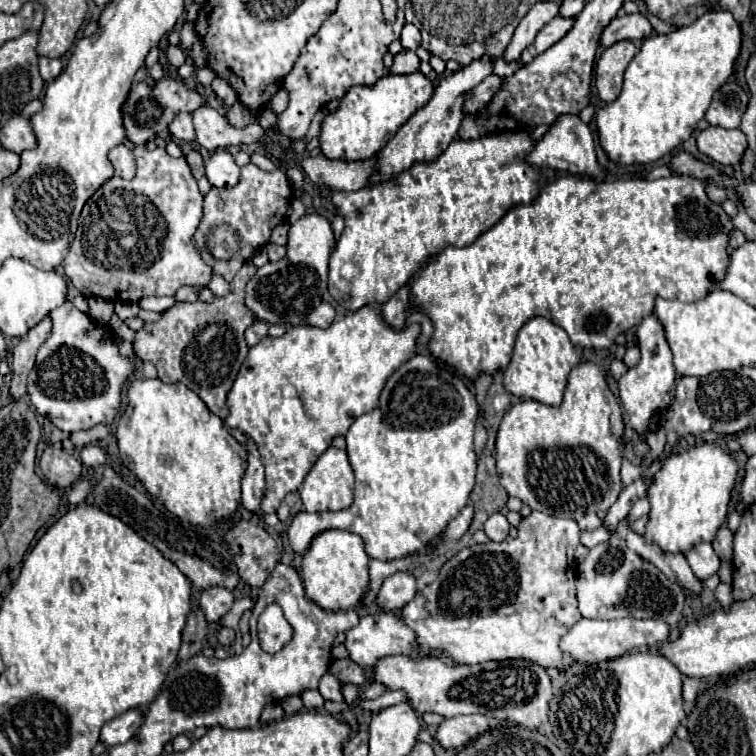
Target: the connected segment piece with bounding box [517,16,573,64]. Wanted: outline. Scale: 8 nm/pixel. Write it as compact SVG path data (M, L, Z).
M555 16L549 24L545 24L545 26L539 30L539 34L537 34L535 40L533 40L533 44L521 52L521 56L519 56L517 62L521 62L521 64L533 62L535 56L543 54L549 46L553 46L557 40L561 40L561 38L569 32L569 26L573 26L573 20L571 20L571 18Z

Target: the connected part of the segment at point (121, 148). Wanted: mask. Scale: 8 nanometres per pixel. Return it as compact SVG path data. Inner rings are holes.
M125 144L115 146L109 152L109 160L115 166L115 176L125 178L125 180L131 180L135 176L135 158L133 158L131 150Z

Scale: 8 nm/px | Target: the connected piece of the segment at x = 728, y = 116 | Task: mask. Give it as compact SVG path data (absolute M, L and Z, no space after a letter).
M733 80L725 82L713 96L713 102L705 114L705 120L713 126L721 128L739 128L741 116L747 108L749 96L741 86L737 86Z

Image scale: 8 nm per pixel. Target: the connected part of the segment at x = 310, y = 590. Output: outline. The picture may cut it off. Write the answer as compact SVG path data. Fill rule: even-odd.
M325 530L321 532L309 546L303 556L301 574L303 586L309 600L313 600L323 610L339 612L351 610L363 604L369 592L369 556L365 552L365 544L357 534L345 530Z

